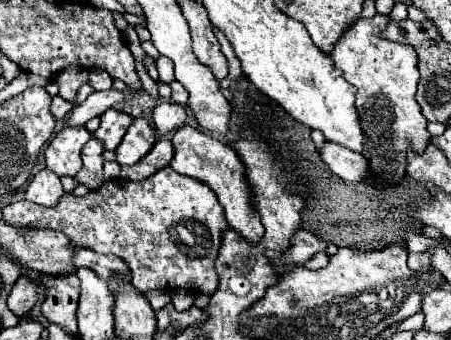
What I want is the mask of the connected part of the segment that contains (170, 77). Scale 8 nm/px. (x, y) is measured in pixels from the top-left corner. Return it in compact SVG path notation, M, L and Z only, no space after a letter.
M160 55L156 59L156 67L158 67L158 73L160 73L160 79L162 81L166 81L166 83L174 81L174 67L172 67L172 61L168 57L162 57Z

